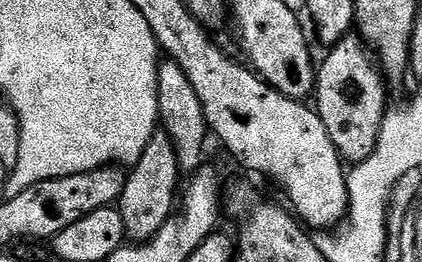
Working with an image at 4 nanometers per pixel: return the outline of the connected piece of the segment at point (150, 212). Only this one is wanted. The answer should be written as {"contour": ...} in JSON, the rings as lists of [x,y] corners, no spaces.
{"contour":[[[157,130],[152,140],[146,145],[146,149],[142,153],[142,157],[137,163],[131,164],[130,170],[127,172],[128,181],[124,186],[124,192],[118,204],[118,210],[122,221],[124,222],[124,234],[133,244],[146,243],[149,239],[158,233],[158,229],[162,229],[162,225],[174,214],[174,208],[178,203],[178,191],[176,195],[176,186],[180,183],[182,172],[178,161],[176,160],[174,145],[171,143],[170,137],[163,130]]]}

